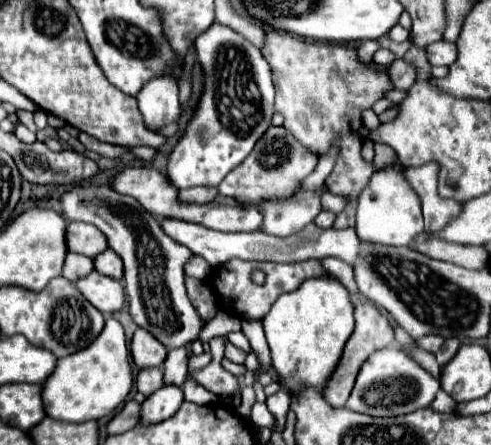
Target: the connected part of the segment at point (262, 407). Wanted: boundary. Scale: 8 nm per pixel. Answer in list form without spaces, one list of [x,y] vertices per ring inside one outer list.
[[[256,402],[251,409],[251,422],[258,427],[272,428],[275,424],[273,415],[267,409],[265,403]]]

